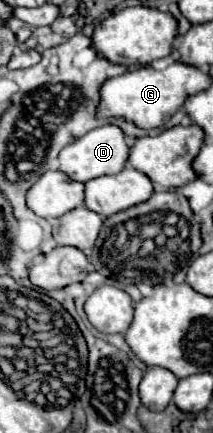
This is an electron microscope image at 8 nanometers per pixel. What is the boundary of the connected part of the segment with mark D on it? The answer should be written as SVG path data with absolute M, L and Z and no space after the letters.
M117 125L97 127L97 129L89 131L87 135L83 135L81 139L67 145L59 153L59 163L61 163L59 169L65 175L69 175L71 179L83 181L83 183L87 183L95 177L101 177L101 175L111 175L111 173L123 171L127 161L129 161L129 145L125 143L125 133Z

